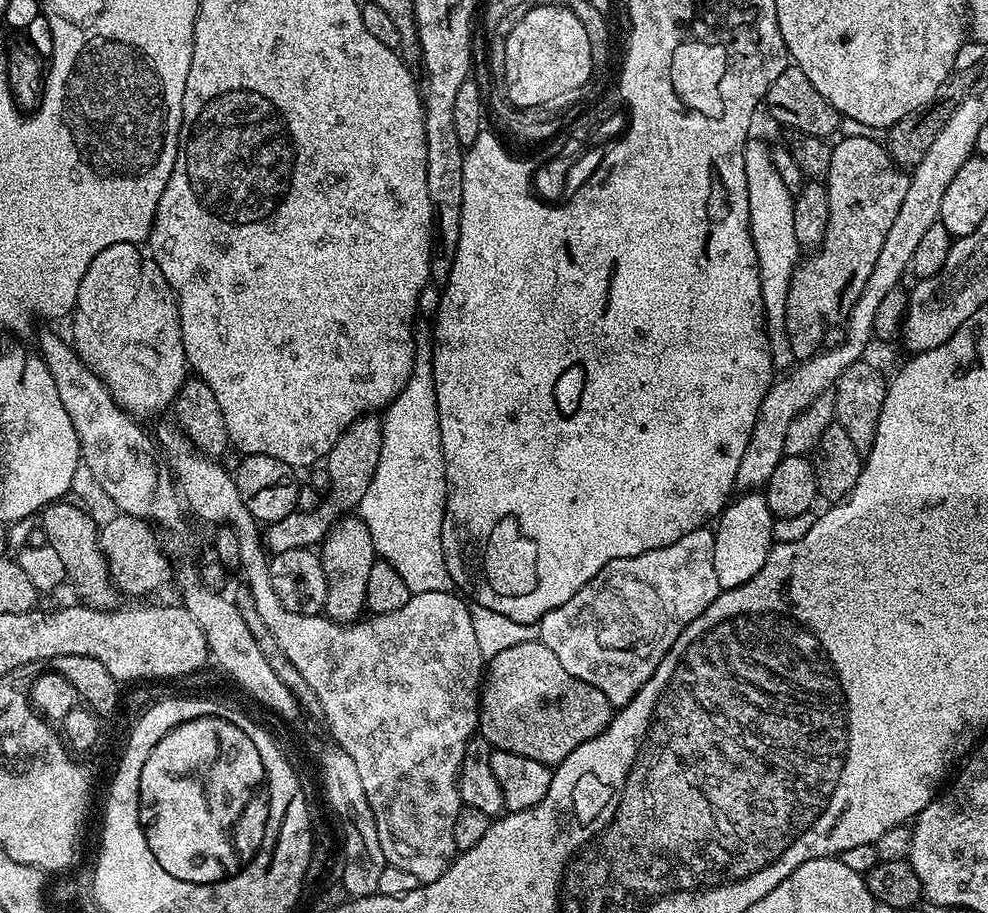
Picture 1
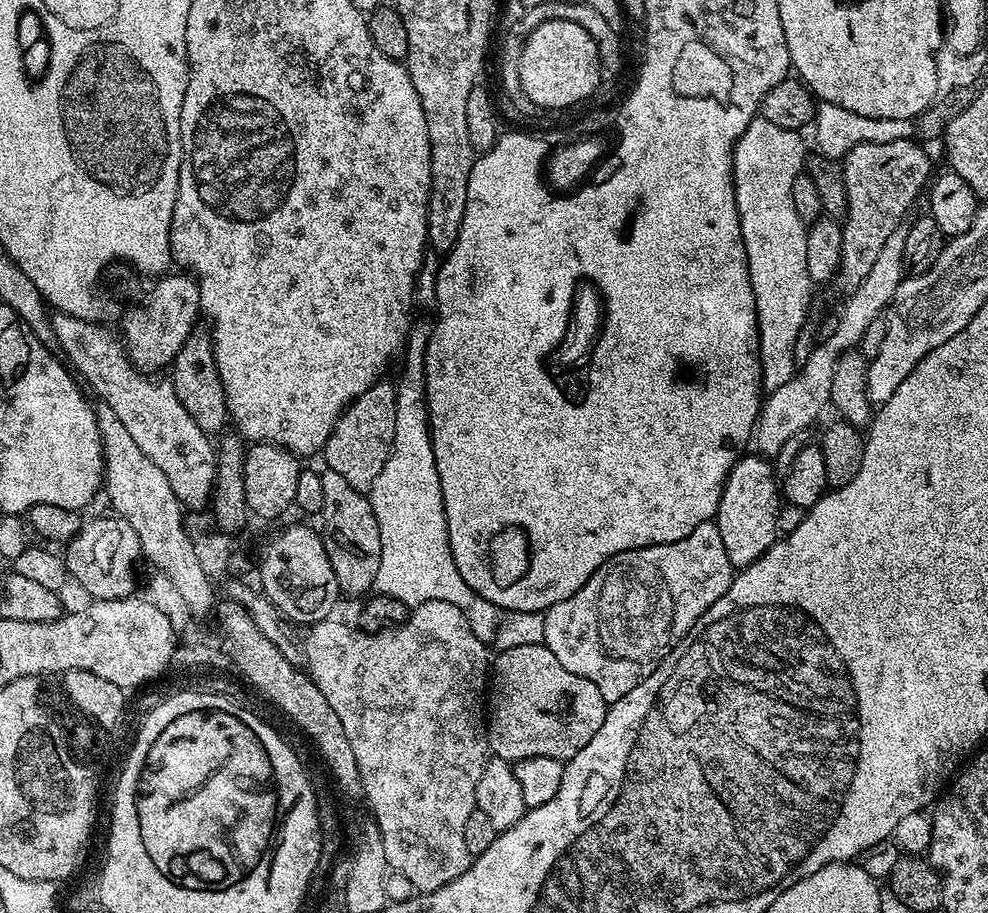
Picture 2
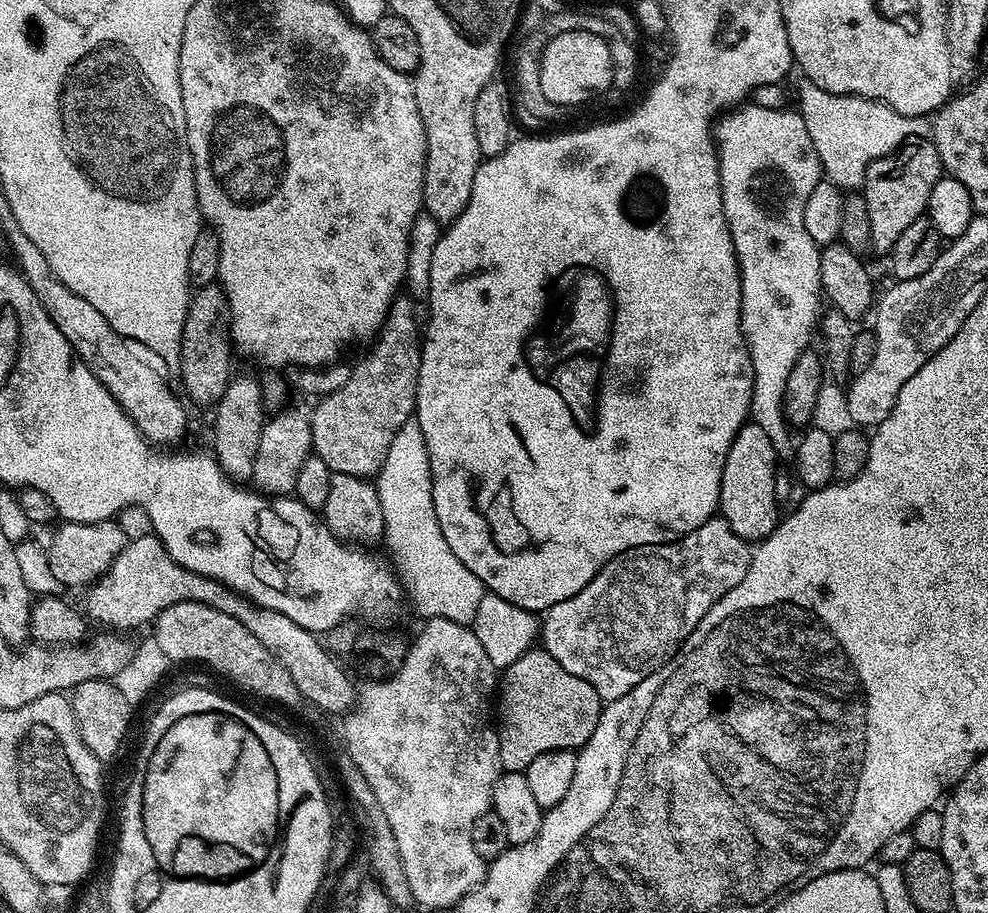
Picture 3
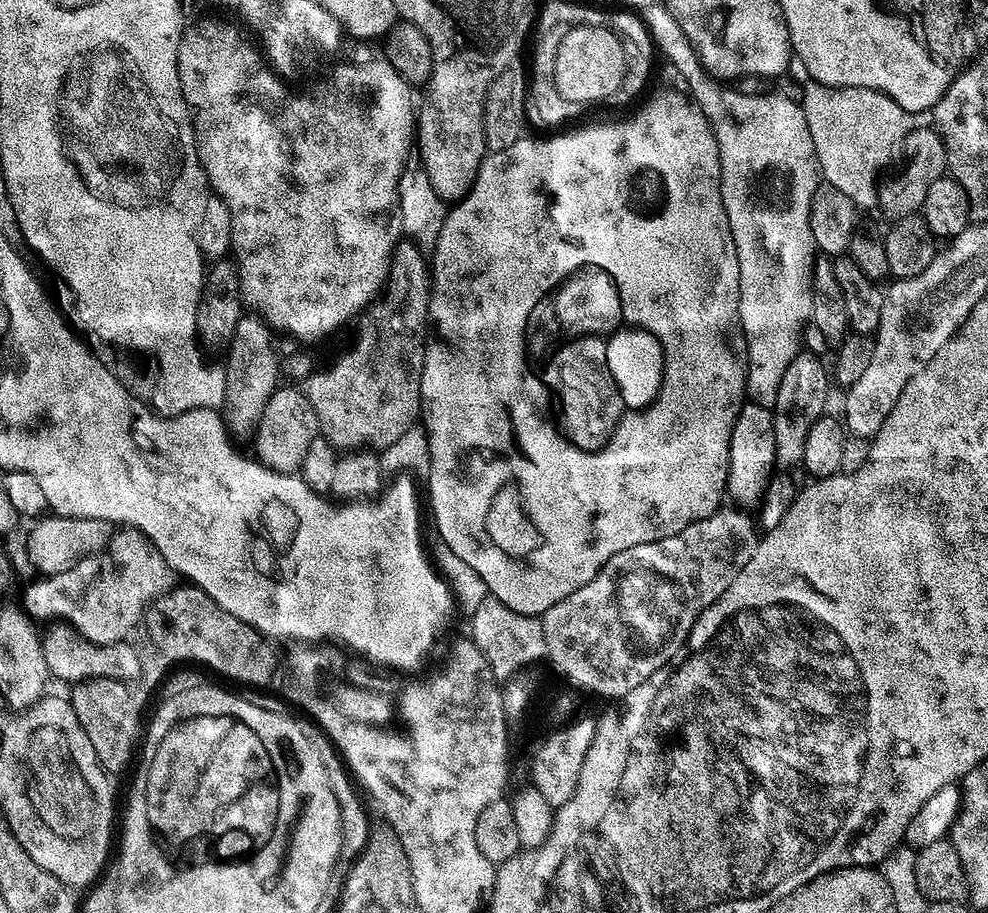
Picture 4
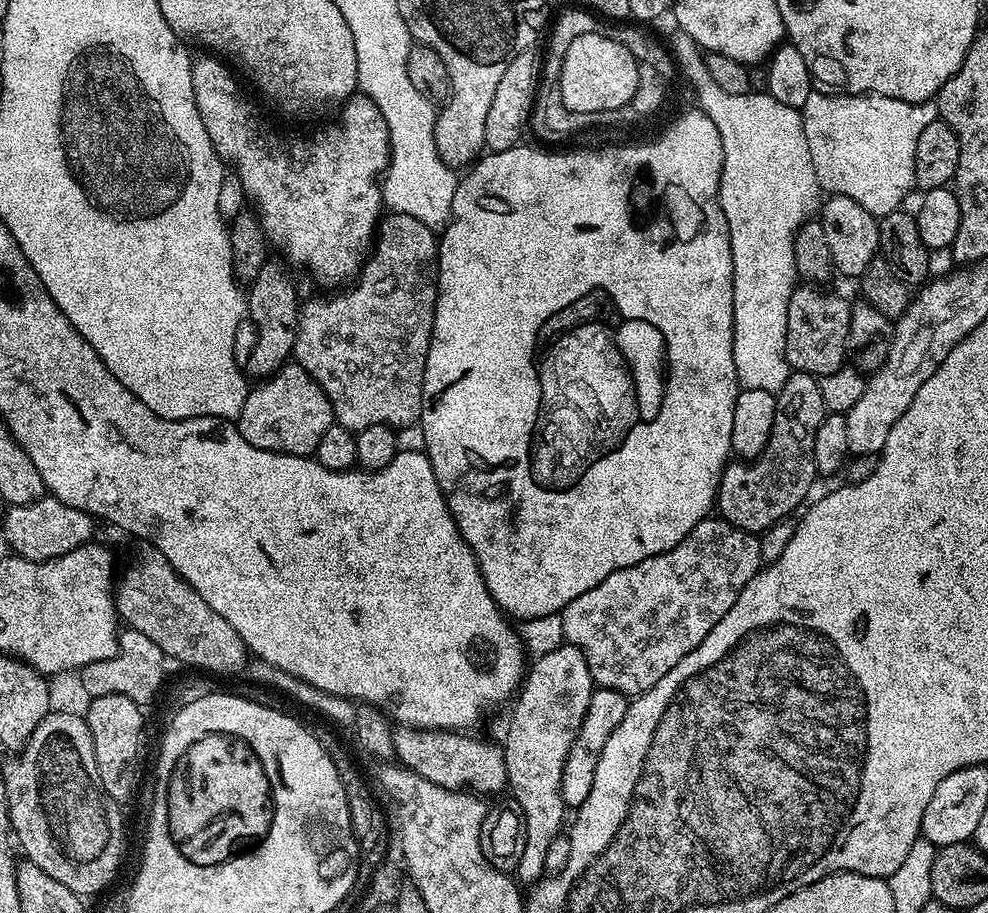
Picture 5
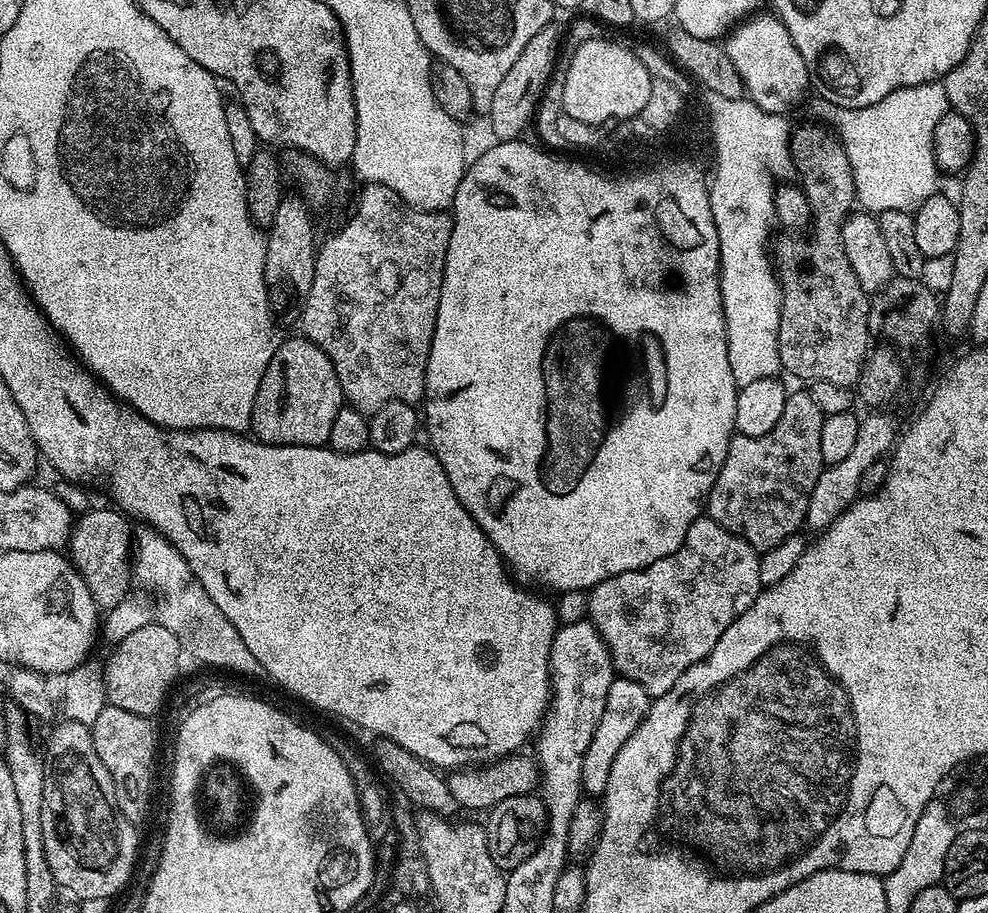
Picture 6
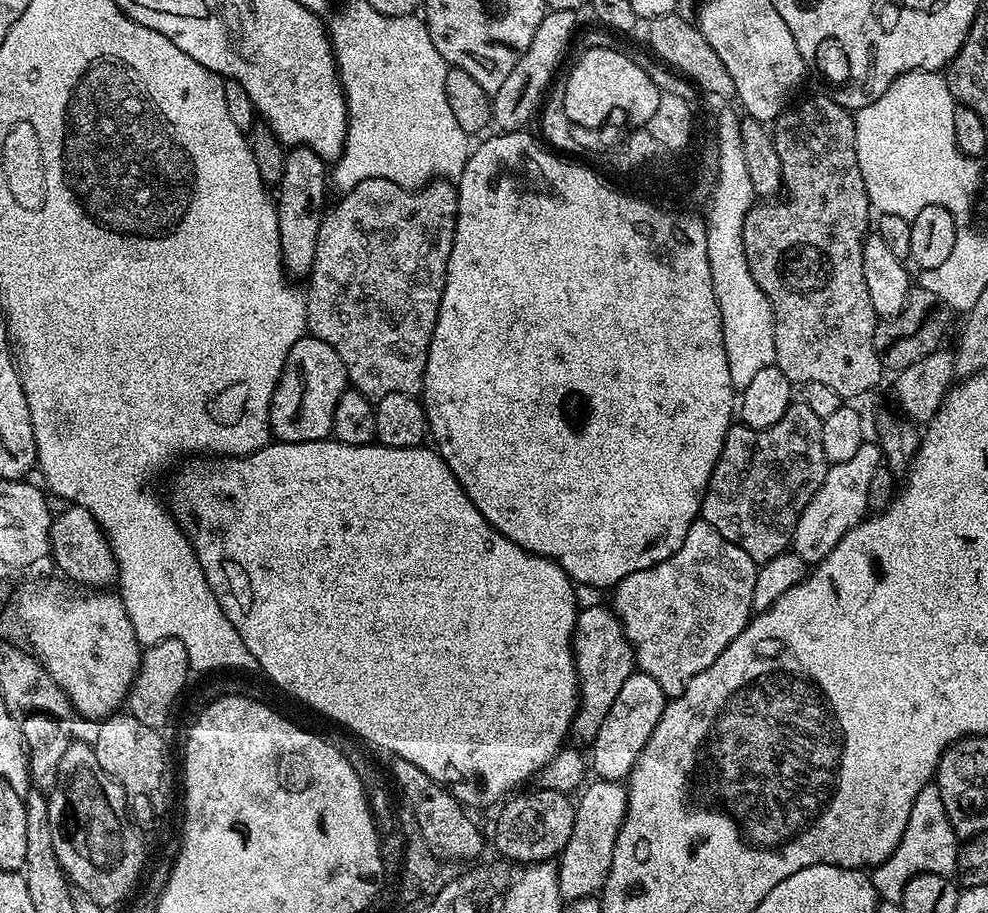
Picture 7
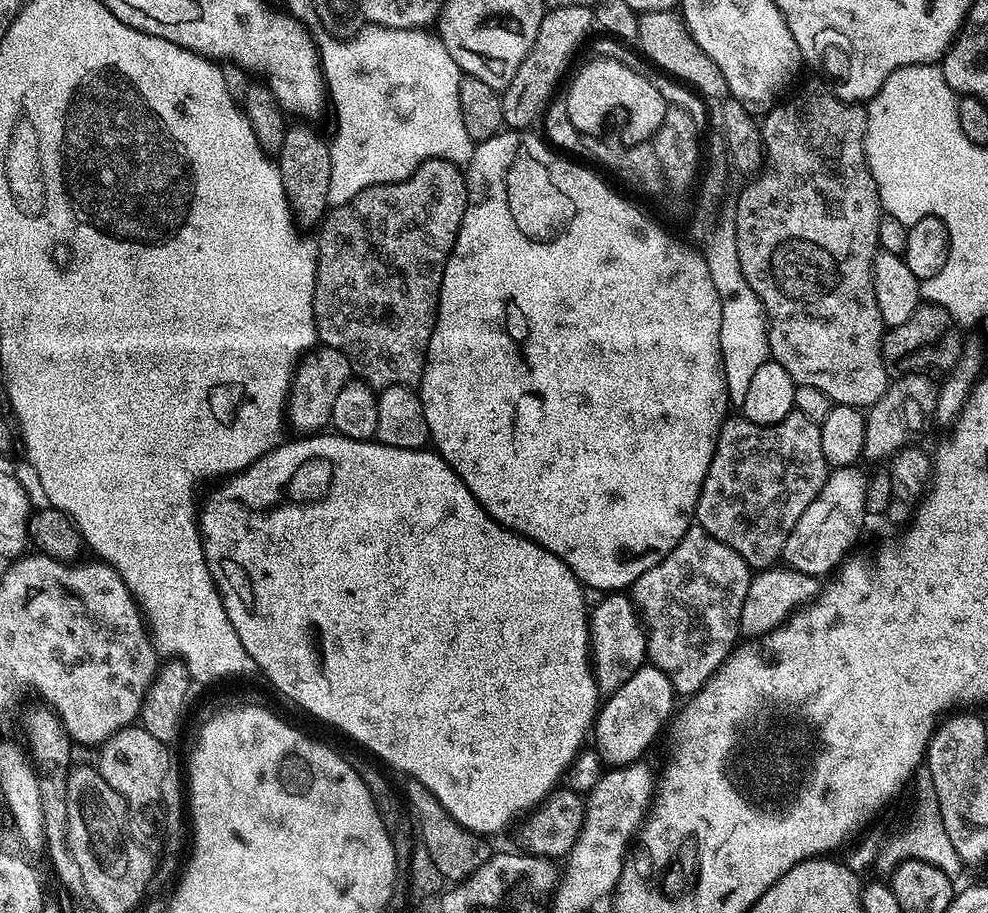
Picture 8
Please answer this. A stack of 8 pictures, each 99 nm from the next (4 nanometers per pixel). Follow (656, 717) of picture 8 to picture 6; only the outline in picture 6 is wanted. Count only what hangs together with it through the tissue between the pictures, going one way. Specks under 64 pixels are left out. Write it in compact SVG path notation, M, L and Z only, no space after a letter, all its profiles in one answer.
M623 678L613 679L610 694L606 694L606 710L602 714L602 722L598 722L598 730L594 730L594 738L586 750L586 758L582 758L580 787L589 797L603 797L606 782L610 780L610 766L614 766L614 758L618 758L618 750L626 746L626 738L638 730L642 718L648 712L650 697L647 690L638 682Z

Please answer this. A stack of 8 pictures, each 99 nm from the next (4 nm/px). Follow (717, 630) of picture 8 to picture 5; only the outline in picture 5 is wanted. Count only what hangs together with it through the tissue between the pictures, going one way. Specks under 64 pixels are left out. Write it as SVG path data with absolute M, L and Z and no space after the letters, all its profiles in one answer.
M723 518L703 520L678 546L634 566L626 566L598 582L594 590L586 590L586 594L574 598L574 602L560 613L564 639L582 650L586 666L590 666L593 685L618 690L623 696L635 698L650 690L658 678L670 674L690 650L703 642L730 606L738 602L738 594L742 594L761 567L760 541L753 533L743 532Z

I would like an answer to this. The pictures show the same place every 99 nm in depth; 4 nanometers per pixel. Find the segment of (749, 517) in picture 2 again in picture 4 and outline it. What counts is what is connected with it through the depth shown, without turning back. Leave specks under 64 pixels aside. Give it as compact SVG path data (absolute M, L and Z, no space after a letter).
M751 402L741 404L740 413L734 422L734 430L730 434L727 495L733 496L737 500L733 501L740 506L748 506L744 504L759 505L773 479L772 468L775 469L776 467L774 418L771 408Z

